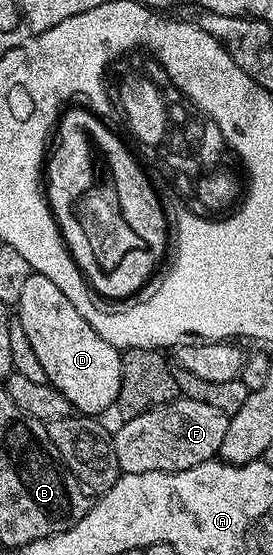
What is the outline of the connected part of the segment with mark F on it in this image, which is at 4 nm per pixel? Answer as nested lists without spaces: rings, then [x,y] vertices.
[[[180,396],[141,416],[126,419],[122,424],[124,426],[113,434],[117,464],[122,473],[176,474],[178,470],[188,470],[202,462],[210,462],[218,455],[221,440],[225,440],[225,428],[229,428],[229,416],[209,404],[200,404],[198,400]]]

